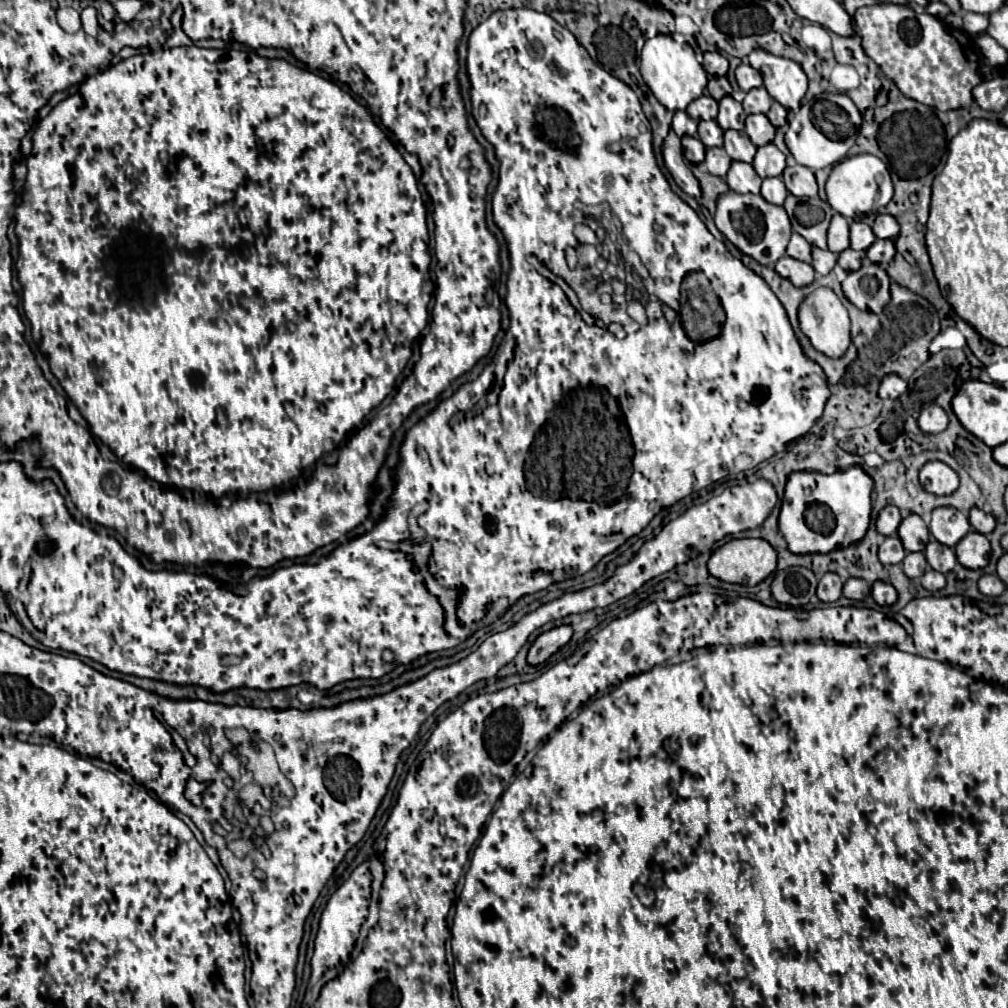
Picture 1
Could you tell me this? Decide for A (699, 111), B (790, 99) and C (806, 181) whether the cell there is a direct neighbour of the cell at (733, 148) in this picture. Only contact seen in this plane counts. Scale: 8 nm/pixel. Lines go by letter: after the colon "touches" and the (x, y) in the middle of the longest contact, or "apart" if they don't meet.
A: apart
B: apart
C: apart

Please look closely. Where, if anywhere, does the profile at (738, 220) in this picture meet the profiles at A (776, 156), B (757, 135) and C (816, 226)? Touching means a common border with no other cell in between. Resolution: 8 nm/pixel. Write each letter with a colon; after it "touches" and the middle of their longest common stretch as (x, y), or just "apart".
A: apart
B: apart
C: touches (788, 217)

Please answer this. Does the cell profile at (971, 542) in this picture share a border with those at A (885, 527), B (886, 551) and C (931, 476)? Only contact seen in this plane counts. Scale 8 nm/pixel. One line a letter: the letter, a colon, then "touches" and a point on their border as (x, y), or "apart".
A: apart
B: apart
C: apart

